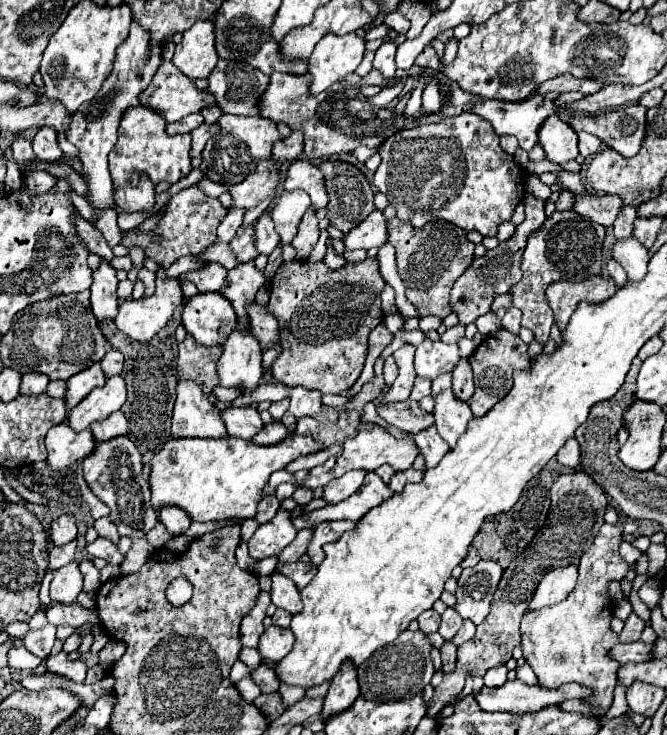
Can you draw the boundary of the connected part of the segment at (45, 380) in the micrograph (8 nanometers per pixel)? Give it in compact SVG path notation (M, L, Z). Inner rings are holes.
M29 372L23 376L21 394L27 394L27 396L43 394L43 392L47 392L47 384L49 384L49 376L39 374L39 372Z

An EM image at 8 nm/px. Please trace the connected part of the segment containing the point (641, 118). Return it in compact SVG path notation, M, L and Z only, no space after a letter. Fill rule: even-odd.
M633 104L631 110L613 110L599 116L567 116L575 132L589 132L601 138L621 156L631 158L639 152L645 138L645 106Z

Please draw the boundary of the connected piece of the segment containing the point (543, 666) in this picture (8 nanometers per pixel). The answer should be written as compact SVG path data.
M603 524L591 548L581 556L579 580L573 592L555 606L527 612L521 620L523 658L537 674L539 686L553 688L571 682L593 686L593 698L583 698L581 702L603 712L607 712L613 704L613 690L617 682L615 672L619 668L619 664L607 656L607 652L619 642L619 636L609 628L613 602L607 596L607 584L609 580L621 580L629 572L629 564L625 564L617 552L621 534L621 528Z

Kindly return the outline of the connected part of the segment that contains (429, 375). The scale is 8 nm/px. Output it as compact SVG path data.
M425 340L417 346L415 352L415 372L419 378L433 380L437 374L451 372L459 362L457 344L445 344L441 340Z

